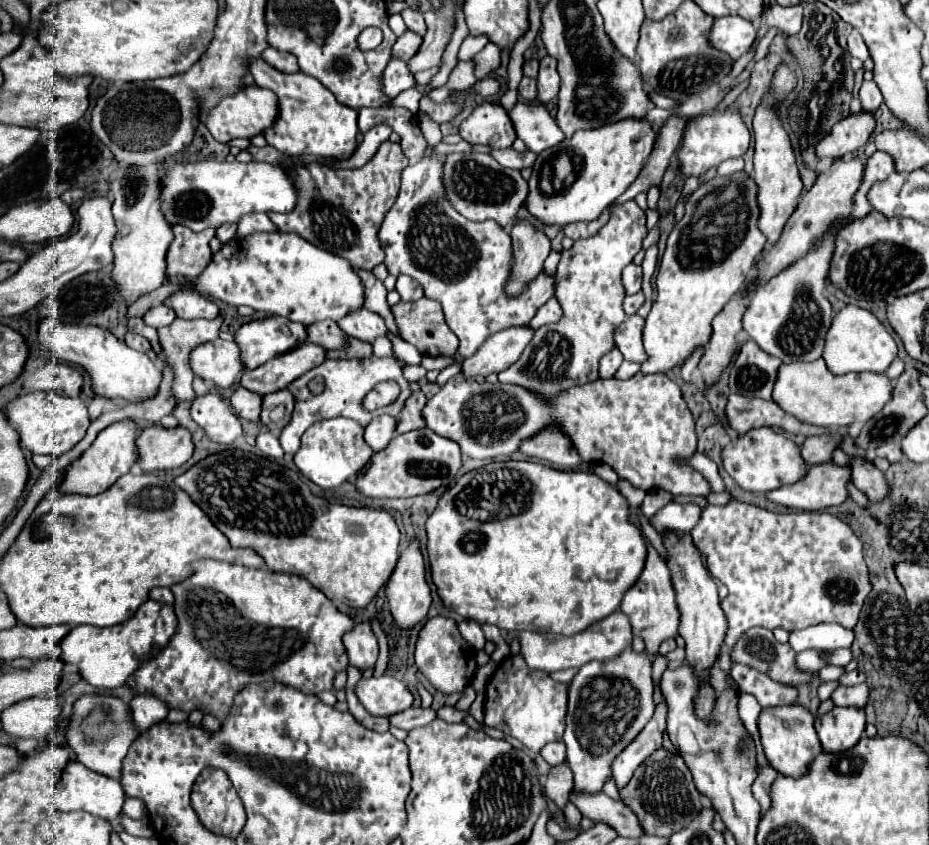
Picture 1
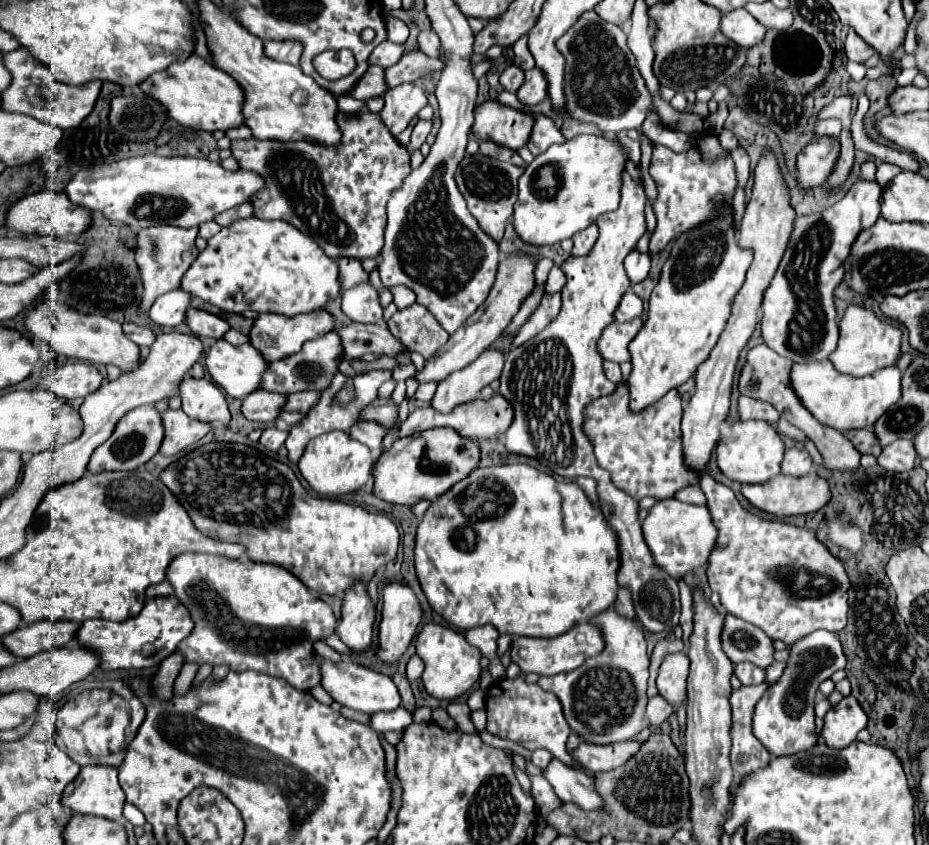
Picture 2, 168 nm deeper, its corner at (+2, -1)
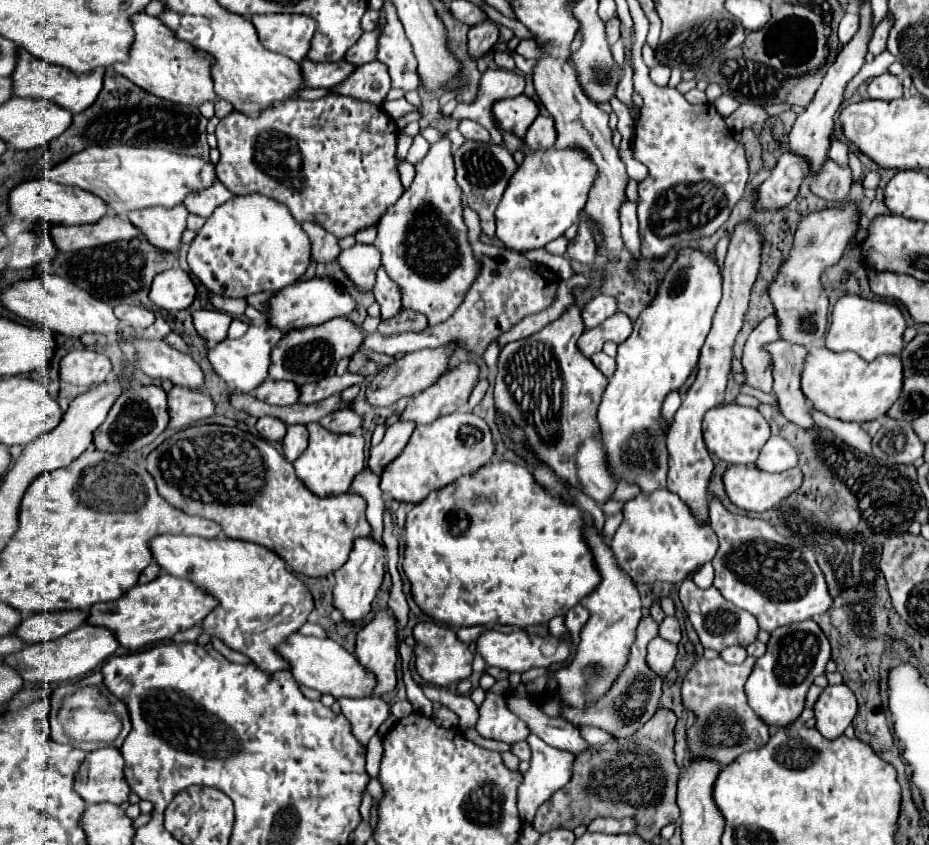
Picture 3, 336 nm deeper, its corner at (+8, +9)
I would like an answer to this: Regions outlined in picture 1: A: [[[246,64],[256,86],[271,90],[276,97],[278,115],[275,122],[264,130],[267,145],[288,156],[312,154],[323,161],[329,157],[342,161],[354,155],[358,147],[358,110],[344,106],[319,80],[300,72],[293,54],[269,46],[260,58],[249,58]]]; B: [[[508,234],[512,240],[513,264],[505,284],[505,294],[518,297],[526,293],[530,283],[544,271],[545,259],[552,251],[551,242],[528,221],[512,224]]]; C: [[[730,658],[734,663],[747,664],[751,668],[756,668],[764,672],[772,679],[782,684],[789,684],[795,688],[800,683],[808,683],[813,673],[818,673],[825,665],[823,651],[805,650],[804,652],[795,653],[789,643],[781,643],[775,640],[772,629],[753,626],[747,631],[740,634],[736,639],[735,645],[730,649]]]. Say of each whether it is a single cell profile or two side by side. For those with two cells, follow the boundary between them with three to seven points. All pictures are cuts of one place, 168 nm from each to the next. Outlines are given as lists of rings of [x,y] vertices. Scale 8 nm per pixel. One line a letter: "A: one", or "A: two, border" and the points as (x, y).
A: two, border (260, 57), (282, 72), (291, 73), (299, 71)
B: one
C: two, border (796, 653), (794, 655), (795, 667), (812, 674)

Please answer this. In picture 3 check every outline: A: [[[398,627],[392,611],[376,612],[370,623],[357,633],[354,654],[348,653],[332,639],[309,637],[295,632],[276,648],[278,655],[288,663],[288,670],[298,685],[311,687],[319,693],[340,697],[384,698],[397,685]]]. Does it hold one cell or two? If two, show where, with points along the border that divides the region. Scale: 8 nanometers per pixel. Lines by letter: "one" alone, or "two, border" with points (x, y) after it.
A: two, border (354, 654), (354, 657), (374, 676), (375, 682), (370, 696)

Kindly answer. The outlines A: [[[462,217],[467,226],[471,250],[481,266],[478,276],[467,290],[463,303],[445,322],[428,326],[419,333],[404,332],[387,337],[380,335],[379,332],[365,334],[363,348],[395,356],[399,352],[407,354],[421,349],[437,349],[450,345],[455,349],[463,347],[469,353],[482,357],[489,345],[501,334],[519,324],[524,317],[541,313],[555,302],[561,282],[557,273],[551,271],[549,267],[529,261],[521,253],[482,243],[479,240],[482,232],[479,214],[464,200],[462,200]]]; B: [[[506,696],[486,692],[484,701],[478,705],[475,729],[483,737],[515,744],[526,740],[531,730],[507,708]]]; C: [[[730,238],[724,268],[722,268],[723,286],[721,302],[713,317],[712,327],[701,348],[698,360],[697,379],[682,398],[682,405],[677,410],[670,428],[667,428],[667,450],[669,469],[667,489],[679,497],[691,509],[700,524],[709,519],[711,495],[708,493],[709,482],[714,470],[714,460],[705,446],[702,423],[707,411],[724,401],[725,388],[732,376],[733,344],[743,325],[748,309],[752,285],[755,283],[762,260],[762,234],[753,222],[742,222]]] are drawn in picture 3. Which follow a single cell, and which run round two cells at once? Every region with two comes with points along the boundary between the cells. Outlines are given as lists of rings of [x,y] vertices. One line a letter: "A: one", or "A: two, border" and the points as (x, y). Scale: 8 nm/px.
A: one
B: one
C: one

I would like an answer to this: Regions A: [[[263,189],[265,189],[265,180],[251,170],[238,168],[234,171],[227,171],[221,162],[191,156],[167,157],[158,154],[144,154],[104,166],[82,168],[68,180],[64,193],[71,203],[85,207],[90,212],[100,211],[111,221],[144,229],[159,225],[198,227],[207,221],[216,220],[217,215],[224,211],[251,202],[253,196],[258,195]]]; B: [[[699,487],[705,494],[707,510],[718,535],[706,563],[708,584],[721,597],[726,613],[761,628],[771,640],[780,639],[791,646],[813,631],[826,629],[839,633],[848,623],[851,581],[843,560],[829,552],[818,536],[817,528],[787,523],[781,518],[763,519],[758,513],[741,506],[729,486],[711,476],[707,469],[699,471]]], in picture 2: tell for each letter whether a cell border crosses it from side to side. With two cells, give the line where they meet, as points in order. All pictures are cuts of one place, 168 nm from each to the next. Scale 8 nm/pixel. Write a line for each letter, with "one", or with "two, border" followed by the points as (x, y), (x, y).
A: one
B: one

